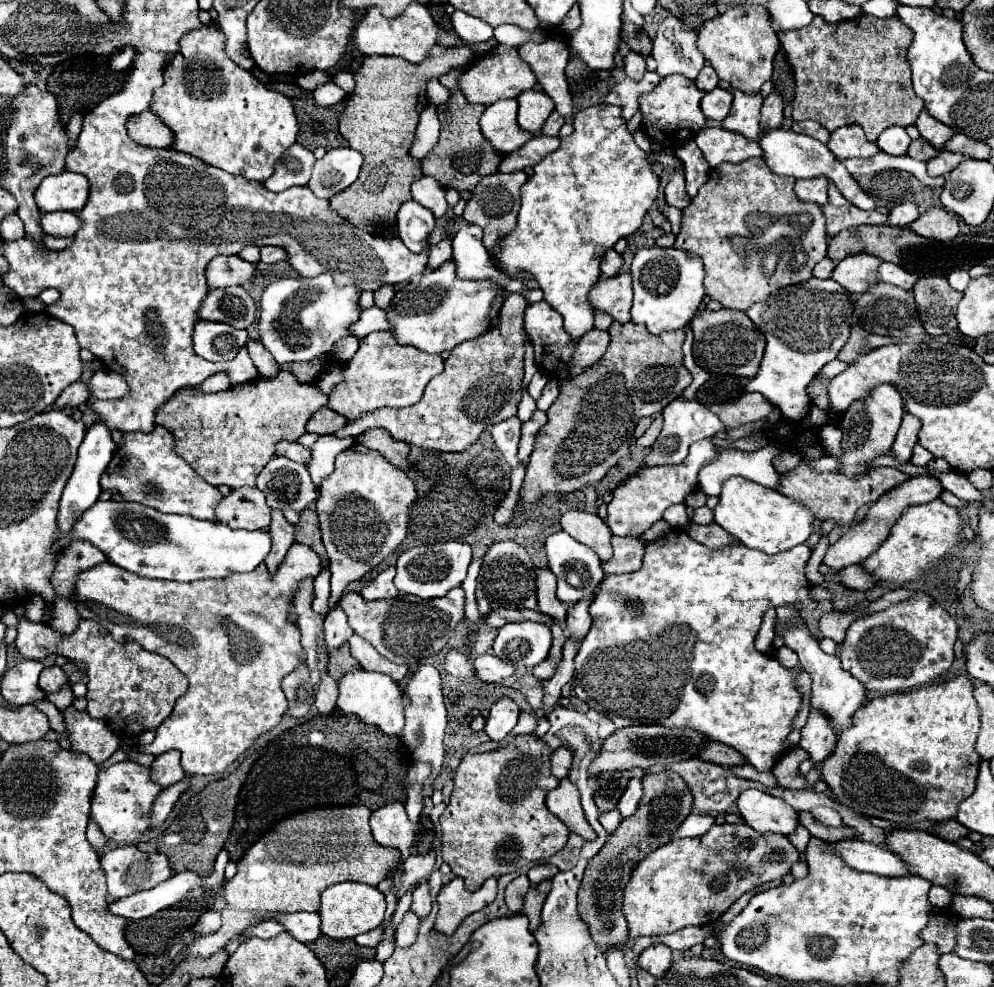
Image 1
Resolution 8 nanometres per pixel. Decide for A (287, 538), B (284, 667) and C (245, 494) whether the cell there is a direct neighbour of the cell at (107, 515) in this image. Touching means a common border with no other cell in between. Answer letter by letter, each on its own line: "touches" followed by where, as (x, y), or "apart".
A: touches (270, 545)
B: touches (182, 581)
C: touches (238, 528)

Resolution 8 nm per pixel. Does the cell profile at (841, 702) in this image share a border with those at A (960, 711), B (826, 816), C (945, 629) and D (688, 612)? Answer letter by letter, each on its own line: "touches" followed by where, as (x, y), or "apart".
A: touches (852, 718)
B: apart
C: touches (850, 674)
D: touches (790, 606)

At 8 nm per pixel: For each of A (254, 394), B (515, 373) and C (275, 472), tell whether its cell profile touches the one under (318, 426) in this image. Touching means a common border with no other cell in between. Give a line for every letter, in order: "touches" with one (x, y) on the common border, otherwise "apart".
A: touches (313, 414)
B: touches (341, 427)
C: apart

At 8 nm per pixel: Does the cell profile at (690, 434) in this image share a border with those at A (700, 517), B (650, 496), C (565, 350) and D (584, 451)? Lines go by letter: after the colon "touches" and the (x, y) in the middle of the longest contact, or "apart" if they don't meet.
A: apart
B: touches (682, 460)
C: apart
D: touches (669, 402)

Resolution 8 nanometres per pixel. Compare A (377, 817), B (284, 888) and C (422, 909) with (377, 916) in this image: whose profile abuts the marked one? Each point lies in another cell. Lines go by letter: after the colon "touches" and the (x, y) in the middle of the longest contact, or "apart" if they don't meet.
A: apart
B: touches (341, 882)
C: apart

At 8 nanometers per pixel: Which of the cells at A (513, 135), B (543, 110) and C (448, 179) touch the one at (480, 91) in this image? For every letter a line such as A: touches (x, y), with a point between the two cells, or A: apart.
A: touches (501, 99)
B: touches (524, 90)
C: touches (465, 95)

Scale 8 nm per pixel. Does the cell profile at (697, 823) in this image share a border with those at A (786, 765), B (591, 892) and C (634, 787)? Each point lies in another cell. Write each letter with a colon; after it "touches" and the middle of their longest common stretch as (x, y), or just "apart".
A: apart
B: touches (680, 824)
C: apart

